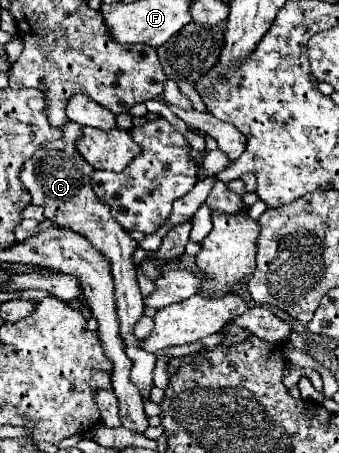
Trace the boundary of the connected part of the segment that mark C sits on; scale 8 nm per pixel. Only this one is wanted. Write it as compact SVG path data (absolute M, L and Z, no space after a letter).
M65 123L63 127L63 139L57 139L55 143L49 143L47 147L41 147L25 165L19 175L21 183L27 187L27 191L33 197L35 205L41 205L45 209L45 217L57 223L59 227L67 227L75 233L81 233L99 249L109 261L111 261L111 273L115 279L115 299L117 299L117 315L121 321L121 335L123 341L127 341L127 355L133 359L131 379L135 379L135 385L143 391L143 397L149 397L149 389L153 387L153 367L155 367L155 355L143 351L139 347L139 339L133 335L135 323L143 317L143 297L139 293L137 277L135 277L135 265L133 265L133 251L137 249L137 241L133 241L115 219L111 219L111 211L107 209L107 203L101 199L95 199L95 193L91 191L91 171L95 171L79 153L75 153L75 139L79 139L81 129L77 123Z

